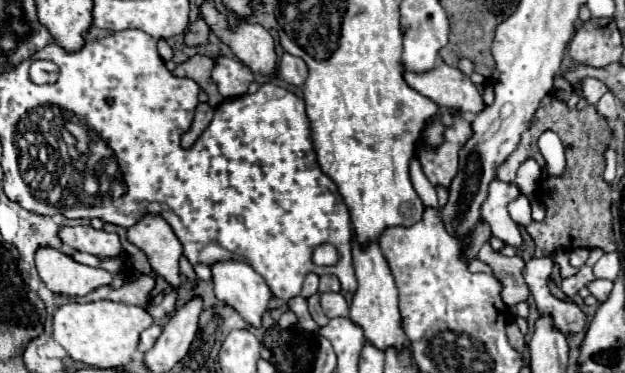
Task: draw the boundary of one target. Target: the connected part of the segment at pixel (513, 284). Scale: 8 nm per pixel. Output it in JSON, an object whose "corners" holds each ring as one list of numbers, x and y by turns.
{"corners":[[484,243,478,259,488,263,492,269,492,275,502,283,500,297,506,307,518,305,530,297,530,289,526,287,526,281,522,277,524,261,520,257,506,257,490,247,490,243]]}

